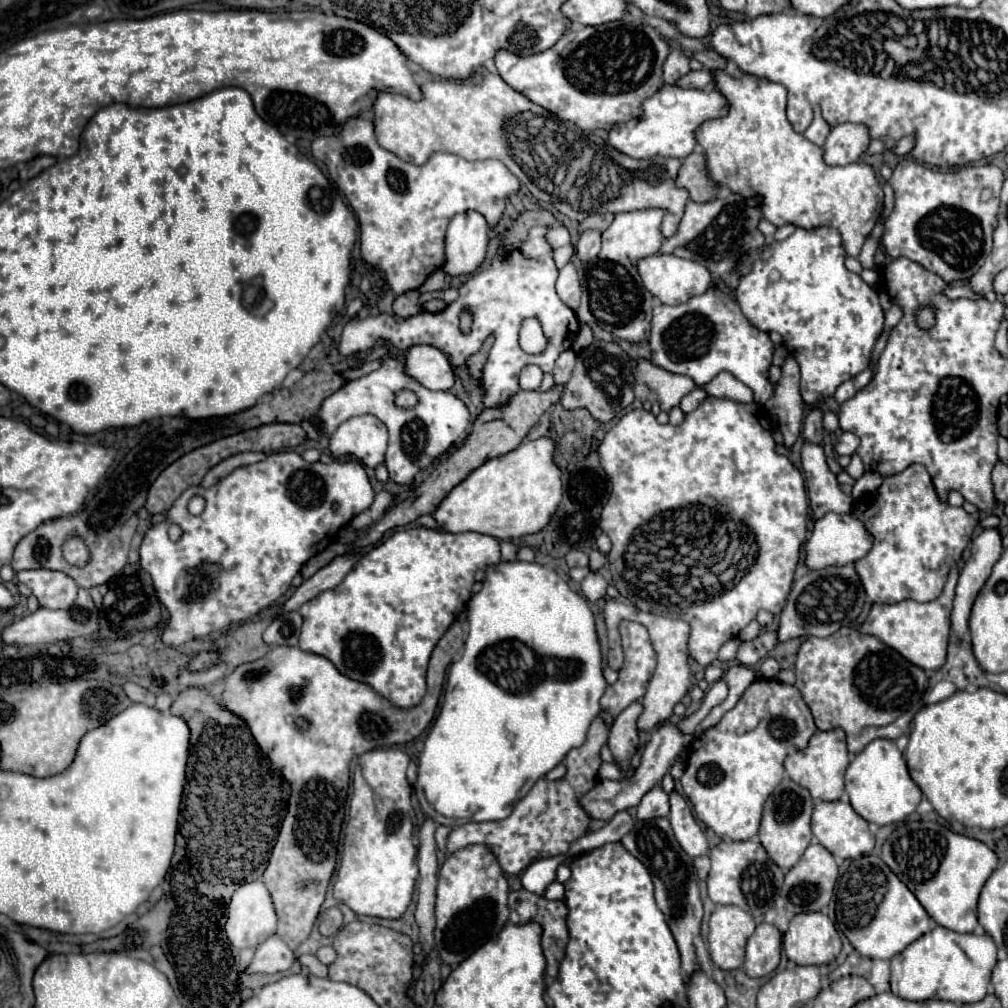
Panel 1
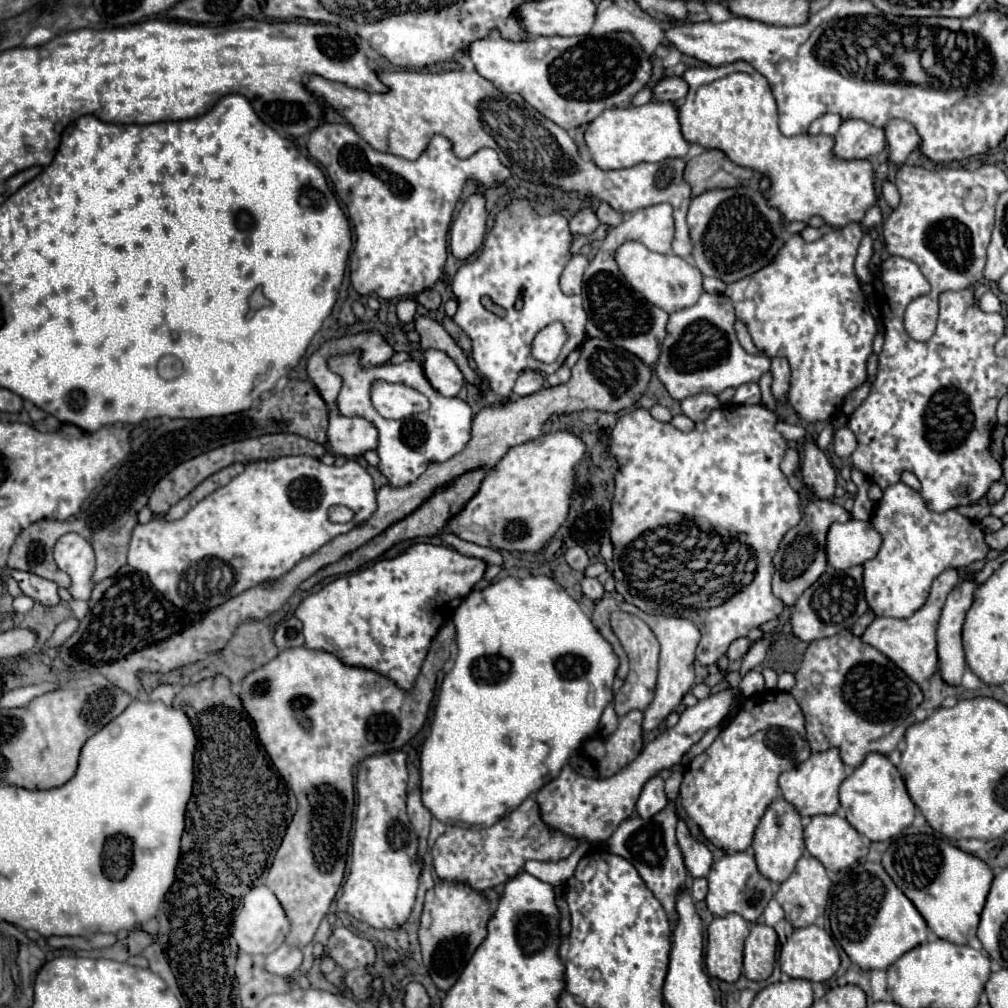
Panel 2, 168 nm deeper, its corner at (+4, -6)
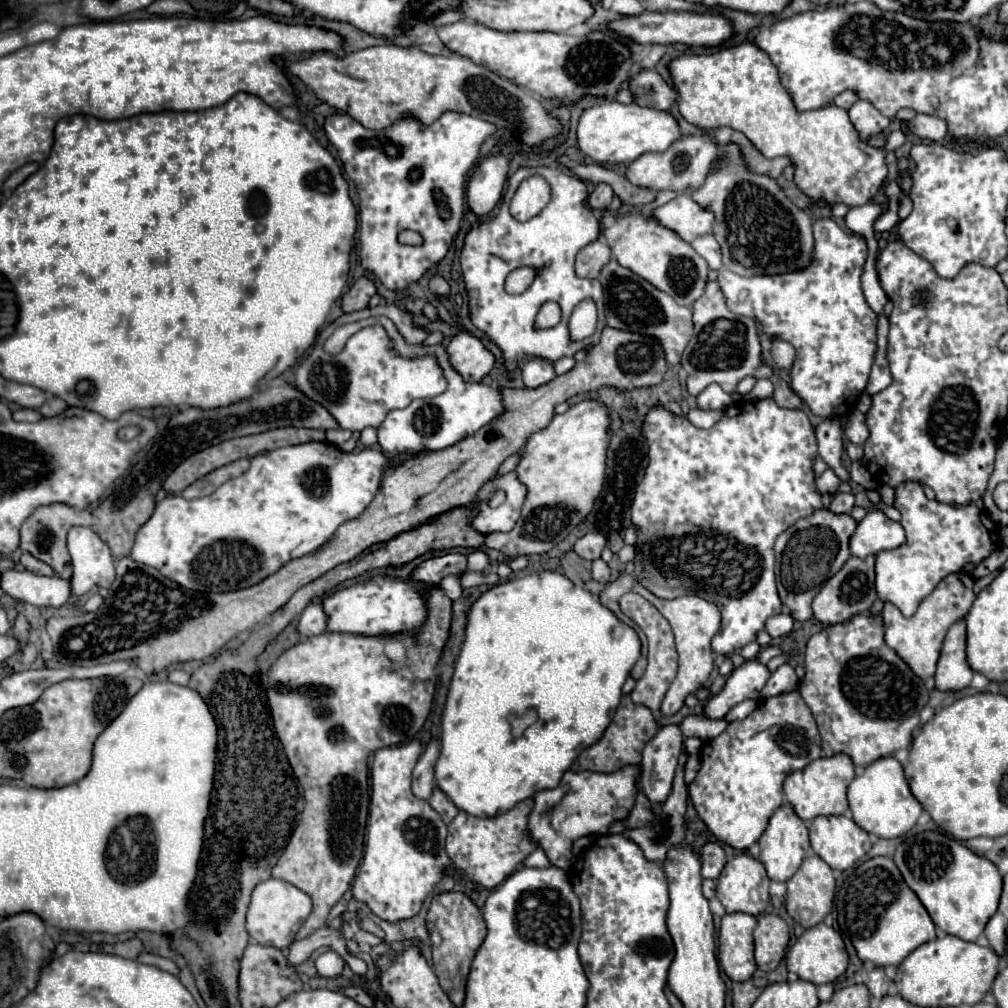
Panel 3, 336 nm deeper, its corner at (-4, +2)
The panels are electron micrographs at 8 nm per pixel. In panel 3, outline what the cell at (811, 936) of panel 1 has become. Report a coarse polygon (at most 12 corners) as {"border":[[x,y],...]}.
{"border":[[807,929],[787,951],[787,969],[815,985],[847,969],[840,932]]}

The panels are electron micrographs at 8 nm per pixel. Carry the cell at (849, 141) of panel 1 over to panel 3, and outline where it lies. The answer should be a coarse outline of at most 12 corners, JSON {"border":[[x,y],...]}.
{"border":[[859,99],[849,117],[865,141],[887,129],[889,119]]}

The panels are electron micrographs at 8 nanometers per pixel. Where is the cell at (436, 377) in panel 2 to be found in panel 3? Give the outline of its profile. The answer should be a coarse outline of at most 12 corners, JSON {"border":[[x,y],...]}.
{"border":[[469,331],[447,351],[467,381],[481,381],[495,365],[493,353]]}

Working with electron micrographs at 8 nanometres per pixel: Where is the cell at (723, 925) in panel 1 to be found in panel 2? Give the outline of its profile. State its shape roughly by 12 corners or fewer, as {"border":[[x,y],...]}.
{"border":[[731,913],[707,929],[705,965],[733,983],[749,923]]}

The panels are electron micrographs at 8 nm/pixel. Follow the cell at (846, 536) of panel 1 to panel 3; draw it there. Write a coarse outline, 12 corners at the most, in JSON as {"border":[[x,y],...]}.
{"border":[[869,511],[851,537],[851,555],[897,549],[905,529]]}

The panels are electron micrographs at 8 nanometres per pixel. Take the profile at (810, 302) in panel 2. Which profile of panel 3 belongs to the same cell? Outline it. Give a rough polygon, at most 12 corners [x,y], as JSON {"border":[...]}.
{"border":[[817,219],[813,263],[717,275],[727,307],[797,351],[791,389],[841,417],[863,393],[877,313],[867,245]]}

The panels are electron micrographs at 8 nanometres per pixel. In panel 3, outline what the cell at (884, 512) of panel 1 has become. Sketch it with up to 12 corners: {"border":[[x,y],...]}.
{"border":[[901,483],[907,541],[877,555],[879,599],[905,617],[941,579],[999,547],[975,503]]}

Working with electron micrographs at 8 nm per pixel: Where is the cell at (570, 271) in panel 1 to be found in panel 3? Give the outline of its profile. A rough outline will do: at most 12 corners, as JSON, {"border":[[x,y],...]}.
{"border":[[593,241],[577,253],[575,273],[595,279],[611,249]]}

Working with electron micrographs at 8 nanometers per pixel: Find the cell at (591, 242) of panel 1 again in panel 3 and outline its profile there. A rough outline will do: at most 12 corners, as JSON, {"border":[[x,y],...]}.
{"border":[[607,183],[595,185],[587,205],[607,209],[613,201],[613,189]]}

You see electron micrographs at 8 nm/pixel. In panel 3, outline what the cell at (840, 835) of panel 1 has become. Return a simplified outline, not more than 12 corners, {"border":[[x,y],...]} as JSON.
{"border":[[815,817],[811,849],[845,871],[871,849],[853,819]]}

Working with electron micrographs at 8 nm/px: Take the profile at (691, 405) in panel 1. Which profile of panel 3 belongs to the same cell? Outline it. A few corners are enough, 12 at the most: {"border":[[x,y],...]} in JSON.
{"border":[[719,385],[699,397],[699,409],[725,409],[731,403]]}

